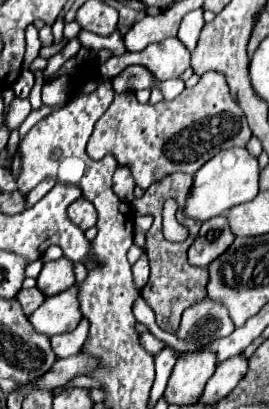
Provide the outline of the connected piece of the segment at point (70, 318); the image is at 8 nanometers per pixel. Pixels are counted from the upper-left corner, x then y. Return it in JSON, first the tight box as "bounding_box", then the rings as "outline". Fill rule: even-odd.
{"bounding_box":[28,285,82,337],"outline":[[[74,285],[54,297],[46,297],[46,301],[28,319],[38,333],[48,337],[72,331],[82,319],[78,287]]]}

